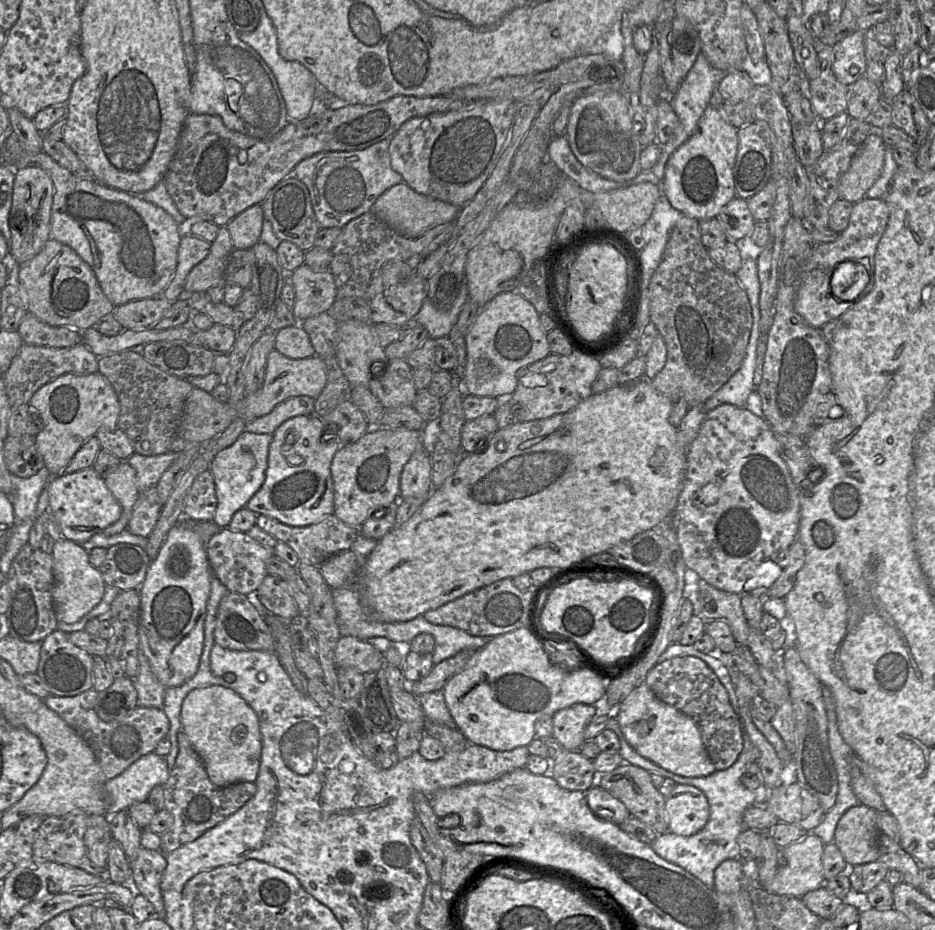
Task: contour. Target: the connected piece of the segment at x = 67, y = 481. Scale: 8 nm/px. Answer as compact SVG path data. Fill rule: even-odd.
M93 467L69 474L60 473L48 482L49 511L58 521L63 537L83 544L115 523L123 508Z

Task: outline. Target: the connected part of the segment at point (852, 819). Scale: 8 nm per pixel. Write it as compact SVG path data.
M859 804L847 810L839 820L833 843L849 868L879 861L877 812Z

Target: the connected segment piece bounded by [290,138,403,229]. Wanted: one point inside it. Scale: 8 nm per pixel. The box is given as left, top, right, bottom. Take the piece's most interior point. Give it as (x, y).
(341, 184)

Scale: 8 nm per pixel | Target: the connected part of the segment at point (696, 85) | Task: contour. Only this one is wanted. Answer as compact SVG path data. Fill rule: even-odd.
M700 52L678 91L673 96L668 95L669 103L680 121L680 126L675 138L661 146L661 156L651 170L651 172L661 182L664 178L665 167L668 159L695 132L698 121L703 115L707 106L710 105L711 99L717 90L718 84L723 77L723 74L724 73L722 71L714 69L710 65L705 55Z

